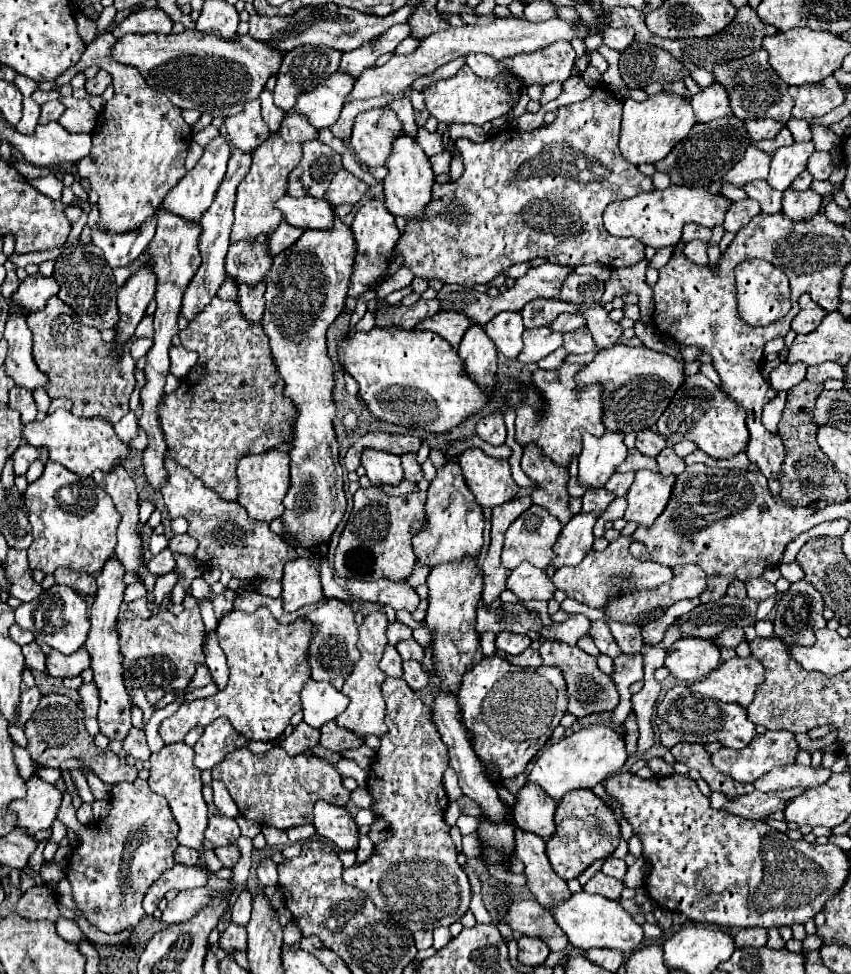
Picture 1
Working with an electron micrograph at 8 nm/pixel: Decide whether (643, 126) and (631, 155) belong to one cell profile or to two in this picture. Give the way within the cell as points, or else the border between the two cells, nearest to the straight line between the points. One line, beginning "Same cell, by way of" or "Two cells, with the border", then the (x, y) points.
Same cell, by way of (635, 140)

